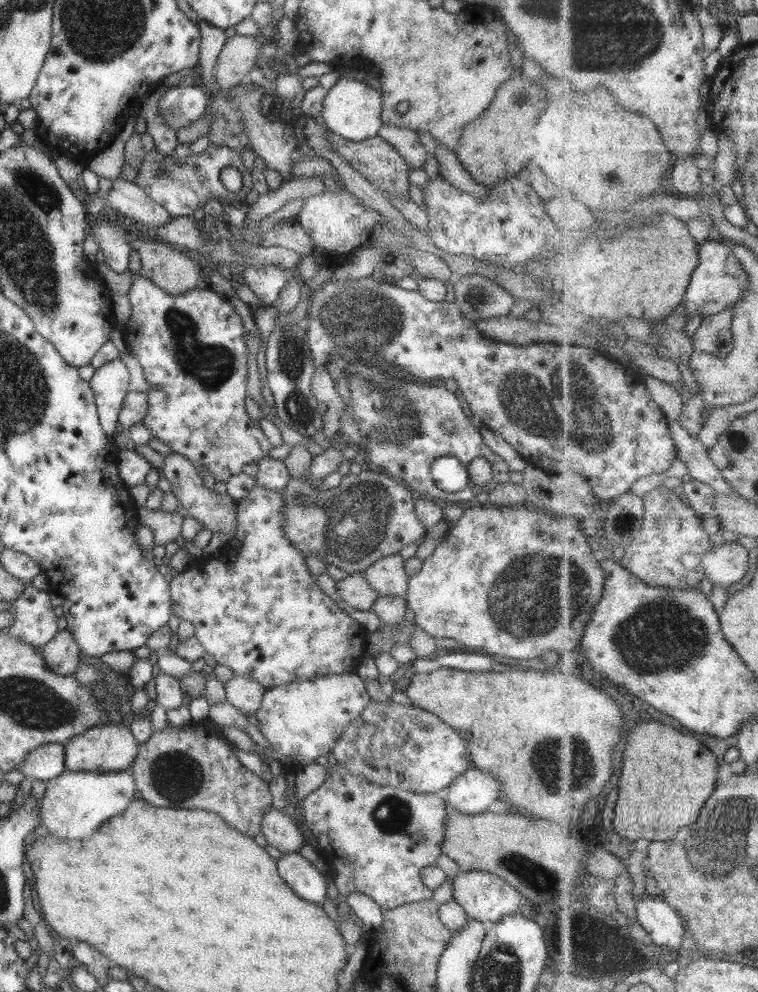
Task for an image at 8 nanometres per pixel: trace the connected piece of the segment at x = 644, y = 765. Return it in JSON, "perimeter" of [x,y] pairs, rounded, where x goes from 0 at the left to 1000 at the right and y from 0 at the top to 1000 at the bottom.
{"perimeter":[[[854,728],[854,730],[843,730],[838,732],[835,740],[830,742],[830,754],[825,756],[825,772],[822,772],[822,780],[819,780],[819,804],[814,808],[811,817],[814,821],[810,823],[809,833],[811,839],[825,845],[832,847],[843,847],[843,845],[852,845],[855,848],[881,848],[893,845],[894,839],[898,837],[898,833],[909,833],[909,831],[916,831],[921,828],[925,818],[931,814],[933,807],[942,800],[945,792],[947,791],[947,780],[949,780],[949,768],[946,767],[946,762],[933,754],[930,749],[927,749],[926,743],[909,742],[909,740],[901,740],[896,736],[891,736],[885,732],[877,732],[875,728]]]}

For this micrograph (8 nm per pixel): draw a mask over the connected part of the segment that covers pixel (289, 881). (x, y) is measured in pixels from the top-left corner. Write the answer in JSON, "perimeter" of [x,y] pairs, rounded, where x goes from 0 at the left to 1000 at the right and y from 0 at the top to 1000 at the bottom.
{"perimeter":[[[371,860],[364,868],[367,882],[397,907],[423,912],[429,907],[429,883],[394,860]]]}

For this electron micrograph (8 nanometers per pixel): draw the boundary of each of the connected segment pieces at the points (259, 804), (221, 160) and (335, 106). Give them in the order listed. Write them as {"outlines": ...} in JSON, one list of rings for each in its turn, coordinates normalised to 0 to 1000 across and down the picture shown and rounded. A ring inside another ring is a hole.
{"outlines":[[[[270,726],[252,728],[240,733],[219,731],[214,736],[199,739],[190,749],[182,751],[182,757],[170,777],[177,784],[181,798],[197,810],[212,815],[276,817],[318,841],[335,844],[343,839],[348,820],[358,817],[360,802],[355,798],[354,788],[321,773],[302,753],[302,748],[293,741],[290,733],[280,733]]],[[[277,144],[265,154],[255,156],[249,153],[244,166],[235,165],[230,154],[212,155],[202,149],[186,161],[178,185],[227,219],[252,218],[255,212],[268,208],[277,200],[285,200],[288,203],[321,203],[322,198],[332,191],[330,172],[321,168],[317,156],[299,148],[286,148]],[[219,166],[222,166],[220,172],[211,172]],[[299,167],[311,169],[318,175],[318,190],[313,194],[302,194],[289,181],[289,174]]],[[[450,77],[431,92],[425,102],[422,120],[437,134],[458,142],[475,143],[499,138],[504,103],[501,92],[482,85],[474,77]]]]}

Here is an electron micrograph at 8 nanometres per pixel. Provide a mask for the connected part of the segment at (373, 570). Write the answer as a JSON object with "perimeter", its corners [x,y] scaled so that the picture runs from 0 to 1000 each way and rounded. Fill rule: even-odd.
{"perimeter":[[[526,558],[508,560],[488,569],[478,578],[499,601],[534,601],[538,581]]]}

